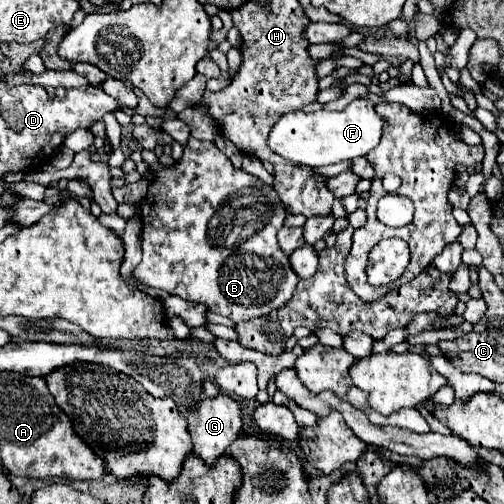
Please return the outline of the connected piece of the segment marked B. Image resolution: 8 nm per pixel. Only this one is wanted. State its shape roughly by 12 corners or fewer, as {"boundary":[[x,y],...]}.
{"boundary":[[189,137],[139,205],[133,277],[233,323],[299,277],[273,187]]}

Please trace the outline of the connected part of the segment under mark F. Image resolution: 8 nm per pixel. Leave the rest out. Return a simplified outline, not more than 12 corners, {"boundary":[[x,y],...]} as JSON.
{"boundary":[[355,99],[343,111],[285,113],[267,145],[321,167],[367,155],[385,119]]}

